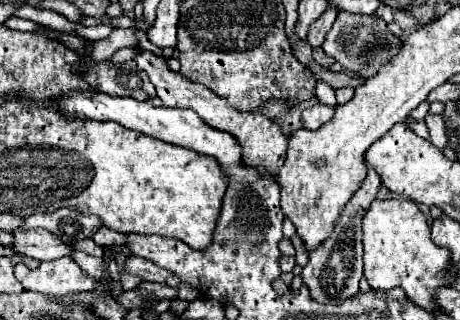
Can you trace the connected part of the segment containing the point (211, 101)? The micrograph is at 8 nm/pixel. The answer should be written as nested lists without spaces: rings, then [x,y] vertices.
[[[140,50],[134,58],[136,66],[140,70],[144,70],[152,84],[158,90],[158,98],[164,102],[164,106],[176,106],[176,108],[192,108],[208,126],[224,130],[234,134],[244,148],[244,158],[246,162],[250,162],[252,166],[258,166],[266,172],[270,172],[270,176],[276,176],[274,170],[278,170],[278,166],[282,166],[284,162],[284,152],[286,152],[286,136],[280,132],[276,122],[270,122],[270,118],[262,118],[260,114],[250,114],[250,112],[238,112],[234,110],[226,100],[218,98],[212,90],[208,90],[204,84],[192,82],[186,76],[182,76],[180,72],[174,72],[168,68],[166,60],[156,56],[150,50]]]

